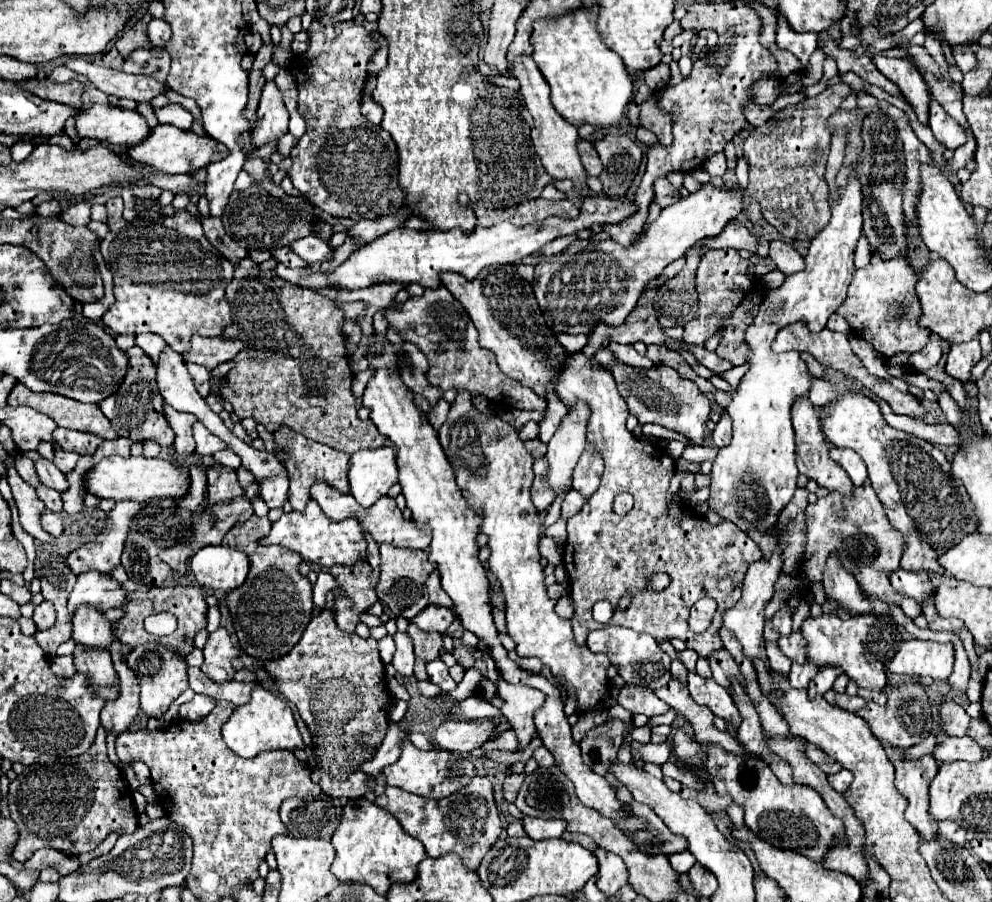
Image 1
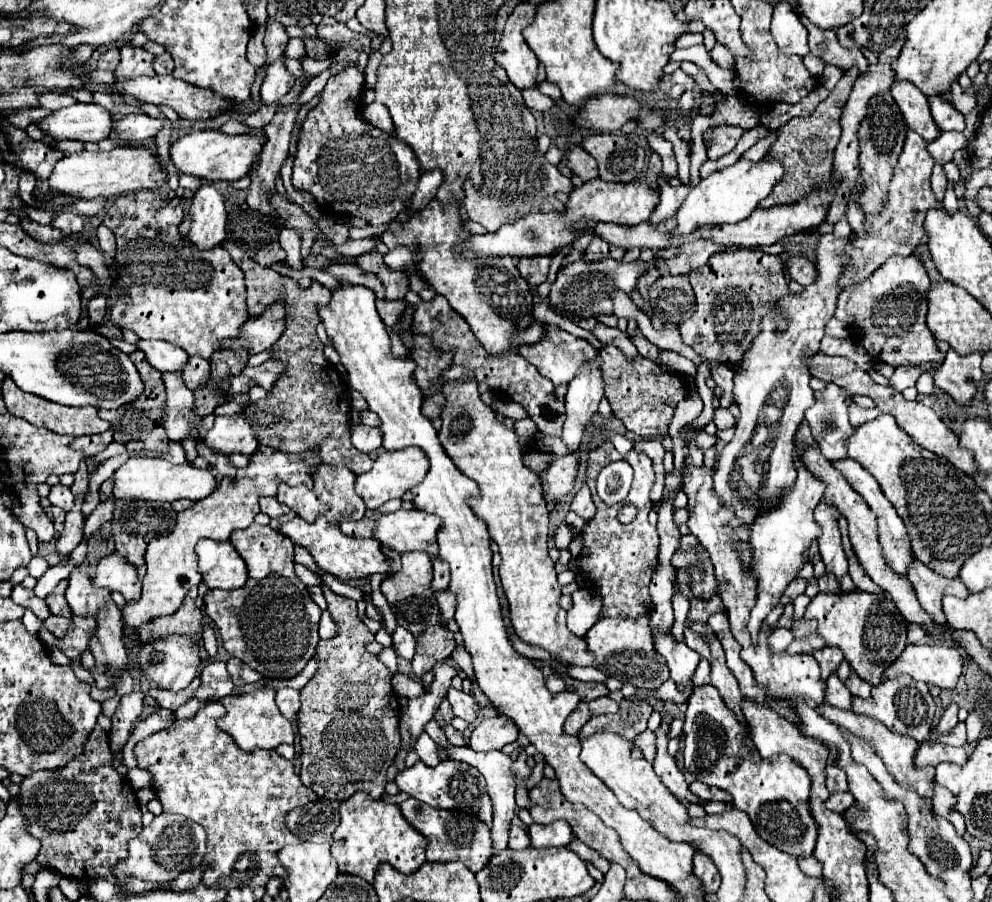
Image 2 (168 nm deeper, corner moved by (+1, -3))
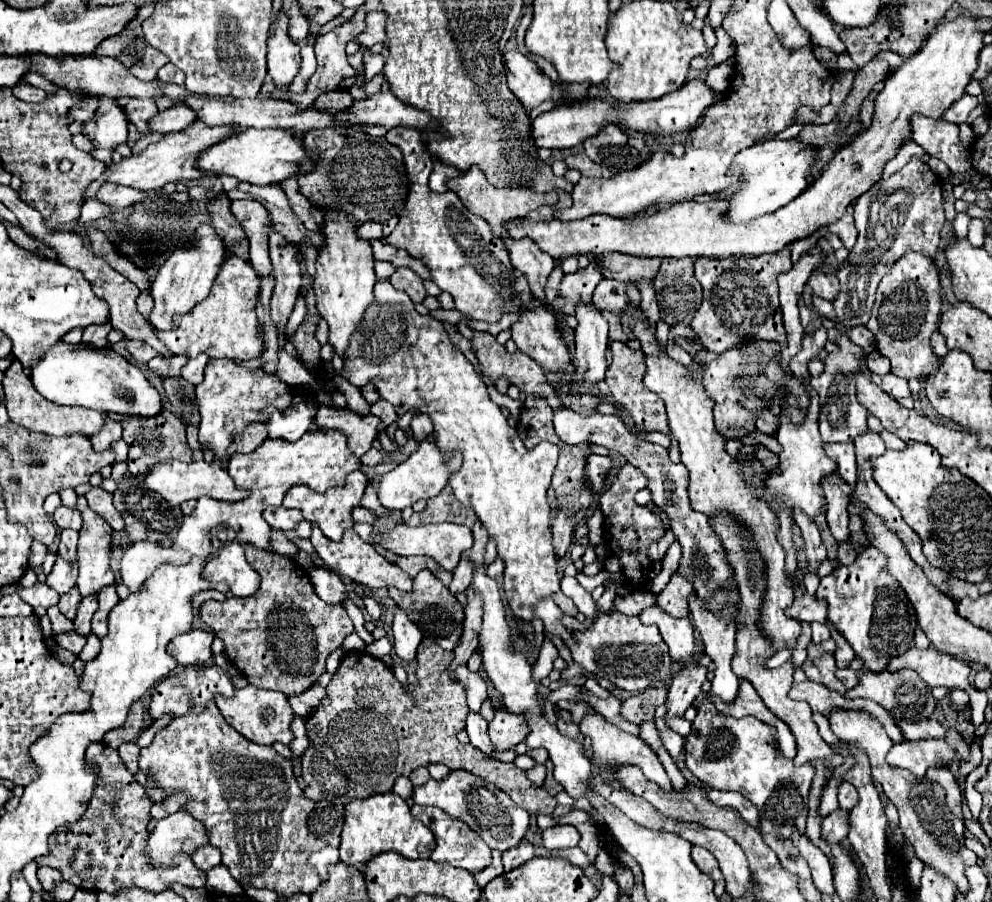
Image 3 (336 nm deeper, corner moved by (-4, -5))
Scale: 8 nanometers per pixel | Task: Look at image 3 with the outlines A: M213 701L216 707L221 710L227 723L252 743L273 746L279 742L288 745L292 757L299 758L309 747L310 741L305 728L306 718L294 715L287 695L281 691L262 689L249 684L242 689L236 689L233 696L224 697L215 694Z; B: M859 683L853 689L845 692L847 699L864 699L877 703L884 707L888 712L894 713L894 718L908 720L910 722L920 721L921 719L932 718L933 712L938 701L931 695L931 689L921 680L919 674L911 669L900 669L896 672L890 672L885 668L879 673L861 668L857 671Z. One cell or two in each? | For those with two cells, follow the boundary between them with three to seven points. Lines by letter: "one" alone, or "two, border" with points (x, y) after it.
A: two, border (294, 715), (290, 722), (292, 738), (288, 746)
B: one

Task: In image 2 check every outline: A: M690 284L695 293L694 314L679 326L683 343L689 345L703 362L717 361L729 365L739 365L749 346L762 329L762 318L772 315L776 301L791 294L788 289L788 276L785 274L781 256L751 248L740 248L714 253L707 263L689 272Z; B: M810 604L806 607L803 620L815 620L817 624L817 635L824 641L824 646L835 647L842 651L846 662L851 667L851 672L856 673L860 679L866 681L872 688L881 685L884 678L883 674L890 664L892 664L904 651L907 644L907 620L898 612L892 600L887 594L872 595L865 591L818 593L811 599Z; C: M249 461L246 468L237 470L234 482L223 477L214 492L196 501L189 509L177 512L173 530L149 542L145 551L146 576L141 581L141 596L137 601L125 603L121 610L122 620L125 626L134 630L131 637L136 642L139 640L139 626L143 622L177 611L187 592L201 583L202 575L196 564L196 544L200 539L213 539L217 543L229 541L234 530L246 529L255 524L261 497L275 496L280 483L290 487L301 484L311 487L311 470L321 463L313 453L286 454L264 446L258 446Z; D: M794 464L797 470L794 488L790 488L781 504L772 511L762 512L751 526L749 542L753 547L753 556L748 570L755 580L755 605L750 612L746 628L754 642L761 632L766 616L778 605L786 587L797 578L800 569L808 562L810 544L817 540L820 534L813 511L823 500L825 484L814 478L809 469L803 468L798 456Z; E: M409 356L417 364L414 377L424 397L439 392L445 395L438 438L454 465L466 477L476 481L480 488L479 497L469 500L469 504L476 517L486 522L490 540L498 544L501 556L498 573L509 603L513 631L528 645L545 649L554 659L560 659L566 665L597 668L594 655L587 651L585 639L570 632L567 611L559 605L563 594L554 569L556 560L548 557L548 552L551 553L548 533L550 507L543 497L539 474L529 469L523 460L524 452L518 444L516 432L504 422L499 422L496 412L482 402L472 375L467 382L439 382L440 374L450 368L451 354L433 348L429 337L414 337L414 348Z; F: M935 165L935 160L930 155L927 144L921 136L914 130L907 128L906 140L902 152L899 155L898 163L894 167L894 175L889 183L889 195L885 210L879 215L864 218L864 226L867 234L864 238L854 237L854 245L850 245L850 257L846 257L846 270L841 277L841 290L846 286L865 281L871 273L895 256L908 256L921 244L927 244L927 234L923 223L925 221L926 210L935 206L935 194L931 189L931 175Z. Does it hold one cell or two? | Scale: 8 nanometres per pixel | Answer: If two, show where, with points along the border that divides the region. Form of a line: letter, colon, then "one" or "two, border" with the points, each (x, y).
A: one
B: one
C: one
D: one
E: one
F: one

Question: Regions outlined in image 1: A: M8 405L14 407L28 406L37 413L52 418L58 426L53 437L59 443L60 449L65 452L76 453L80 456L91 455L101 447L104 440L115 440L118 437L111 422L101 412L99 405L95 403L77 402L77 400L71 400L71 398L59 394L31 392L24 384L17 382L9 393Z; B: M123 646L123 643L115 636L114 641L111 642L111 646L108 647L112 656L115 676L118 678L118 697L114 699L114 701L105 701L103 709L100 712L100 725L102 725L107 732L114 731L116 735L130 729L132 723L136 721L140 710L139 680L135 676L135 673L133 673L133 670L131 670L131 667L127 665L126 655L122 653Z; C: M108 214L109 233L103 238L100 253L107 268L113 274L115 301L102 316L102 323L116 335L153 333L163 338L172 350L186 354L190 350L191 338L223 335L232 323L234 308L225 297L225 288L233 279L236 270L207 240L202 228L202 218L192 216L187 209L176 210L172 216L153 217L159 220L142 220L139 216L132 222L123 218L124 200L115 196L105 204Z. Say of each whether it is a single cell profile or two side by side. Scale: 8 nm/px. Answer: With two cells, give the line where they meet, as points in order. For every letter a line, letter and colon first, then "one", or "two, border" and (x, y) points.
A: two, border (58, 427), (89, 431), (96, 433), (104, 439)
B: one
C: one

